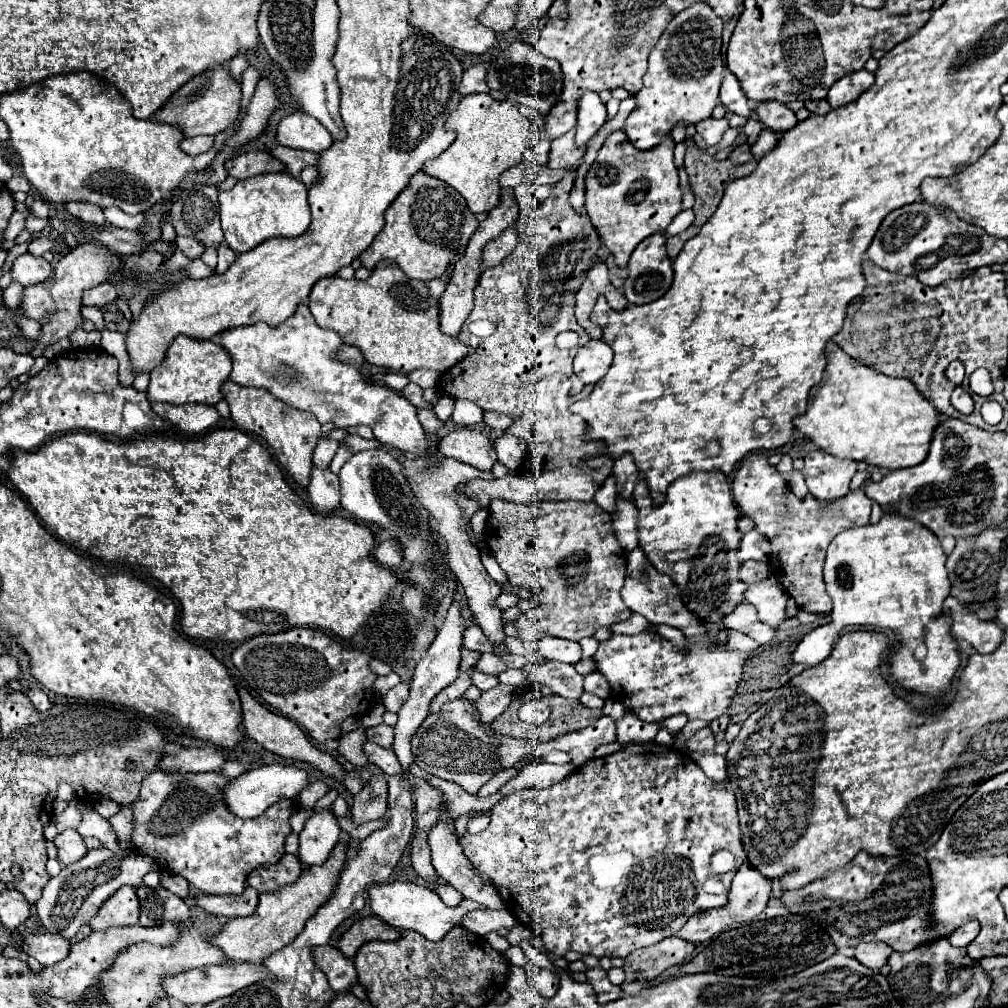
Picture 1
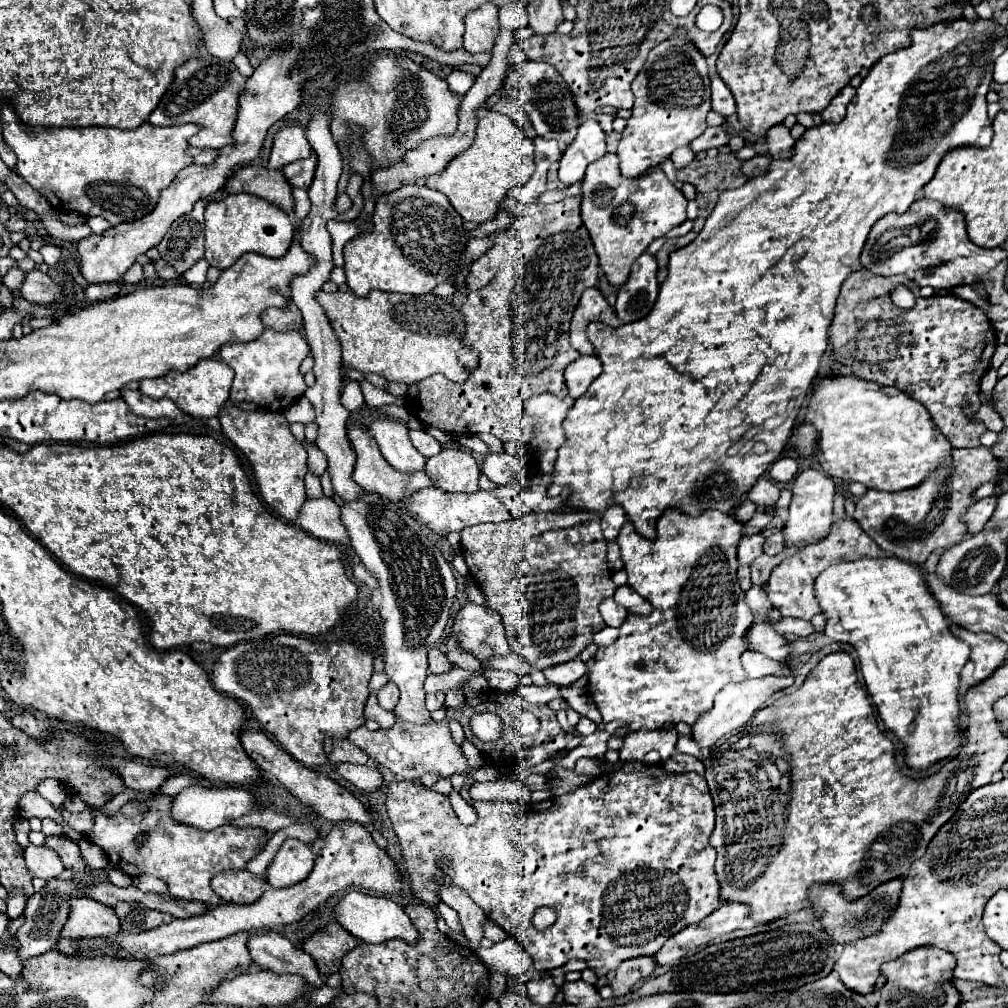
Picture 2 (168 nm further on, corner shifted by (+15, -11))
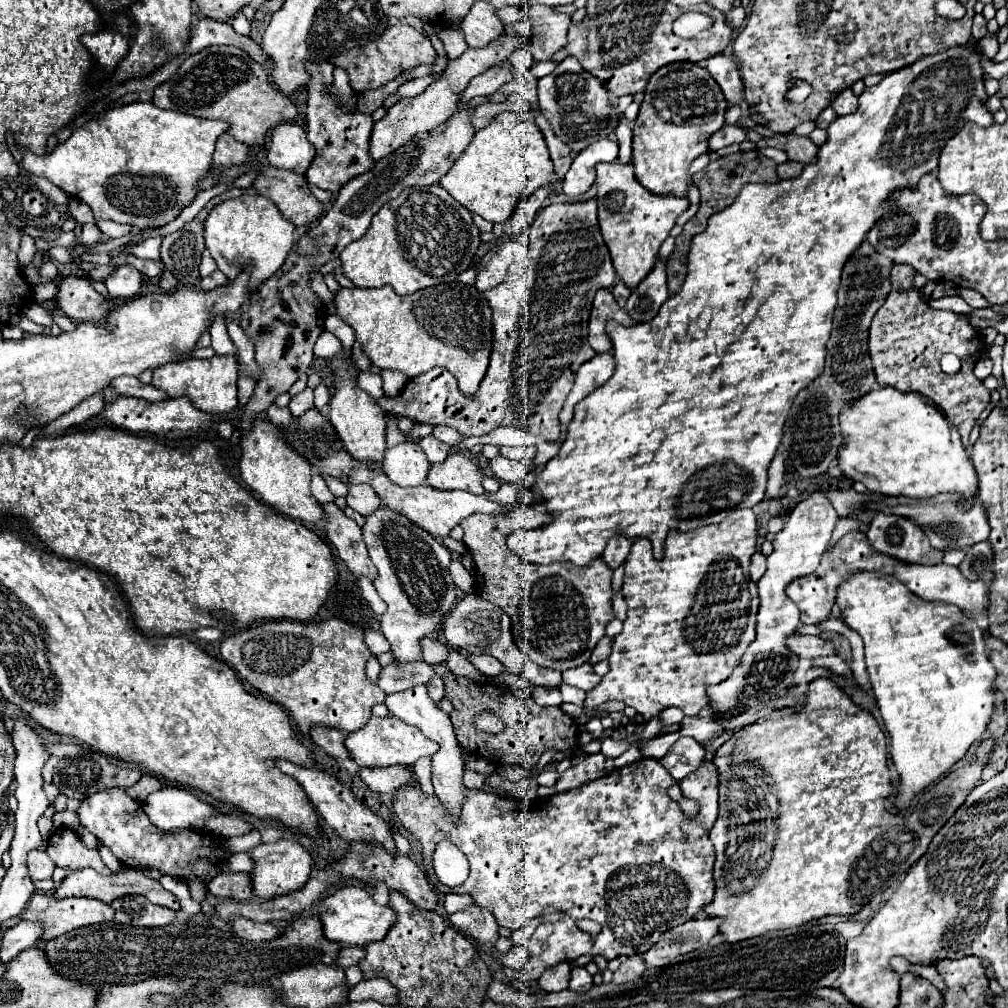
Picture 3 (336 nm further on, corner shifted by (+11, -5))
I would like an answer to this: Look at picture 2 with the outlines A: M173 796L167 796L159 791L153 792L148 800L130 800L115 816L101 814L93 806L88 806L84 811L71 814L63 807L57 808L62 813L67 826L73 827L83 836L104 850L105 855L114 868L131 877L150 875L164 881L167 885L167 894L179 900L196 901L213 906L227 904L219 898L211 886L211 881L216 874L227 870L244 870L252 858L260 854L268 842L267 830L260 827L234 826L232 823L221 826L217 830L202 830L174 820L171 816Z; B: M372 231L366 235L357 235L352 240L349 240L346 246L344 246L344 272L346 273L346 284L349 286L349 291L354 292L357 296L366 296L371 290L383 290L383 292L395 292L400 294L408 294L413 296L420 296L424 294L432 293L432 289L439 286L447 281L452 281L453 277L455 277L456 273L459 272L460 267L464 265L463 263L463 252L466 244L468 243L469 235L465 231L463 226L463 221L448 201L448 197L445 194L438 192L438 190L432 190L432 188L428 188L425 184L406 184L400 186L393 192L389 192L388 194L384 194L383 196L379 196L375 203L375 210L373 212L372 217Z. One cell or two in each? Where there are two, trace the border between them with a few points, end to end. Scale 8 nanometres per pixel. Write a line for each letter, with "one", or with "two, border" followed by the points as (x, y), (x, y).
A: two, border (97, 810), (94, 814), (92, 826), (86, 835)
B: one

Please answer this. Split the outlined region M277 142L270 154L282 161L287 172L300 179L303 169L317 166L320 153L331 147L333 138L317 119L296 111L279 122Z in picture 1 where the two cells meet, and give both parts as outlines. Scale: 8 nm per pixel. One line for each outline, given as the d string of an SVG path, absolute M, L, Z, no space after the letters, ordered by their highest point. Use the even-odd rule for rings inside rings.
M296 111L279 122L276 132L278 145L320 154L331 147L333 138L317 119Z
M276 145L271 151L271 156L282 161L287 172L295 179L300 179L303 169L308 166L317 166L320 154L303 151L300 149L291 149L281 145Z

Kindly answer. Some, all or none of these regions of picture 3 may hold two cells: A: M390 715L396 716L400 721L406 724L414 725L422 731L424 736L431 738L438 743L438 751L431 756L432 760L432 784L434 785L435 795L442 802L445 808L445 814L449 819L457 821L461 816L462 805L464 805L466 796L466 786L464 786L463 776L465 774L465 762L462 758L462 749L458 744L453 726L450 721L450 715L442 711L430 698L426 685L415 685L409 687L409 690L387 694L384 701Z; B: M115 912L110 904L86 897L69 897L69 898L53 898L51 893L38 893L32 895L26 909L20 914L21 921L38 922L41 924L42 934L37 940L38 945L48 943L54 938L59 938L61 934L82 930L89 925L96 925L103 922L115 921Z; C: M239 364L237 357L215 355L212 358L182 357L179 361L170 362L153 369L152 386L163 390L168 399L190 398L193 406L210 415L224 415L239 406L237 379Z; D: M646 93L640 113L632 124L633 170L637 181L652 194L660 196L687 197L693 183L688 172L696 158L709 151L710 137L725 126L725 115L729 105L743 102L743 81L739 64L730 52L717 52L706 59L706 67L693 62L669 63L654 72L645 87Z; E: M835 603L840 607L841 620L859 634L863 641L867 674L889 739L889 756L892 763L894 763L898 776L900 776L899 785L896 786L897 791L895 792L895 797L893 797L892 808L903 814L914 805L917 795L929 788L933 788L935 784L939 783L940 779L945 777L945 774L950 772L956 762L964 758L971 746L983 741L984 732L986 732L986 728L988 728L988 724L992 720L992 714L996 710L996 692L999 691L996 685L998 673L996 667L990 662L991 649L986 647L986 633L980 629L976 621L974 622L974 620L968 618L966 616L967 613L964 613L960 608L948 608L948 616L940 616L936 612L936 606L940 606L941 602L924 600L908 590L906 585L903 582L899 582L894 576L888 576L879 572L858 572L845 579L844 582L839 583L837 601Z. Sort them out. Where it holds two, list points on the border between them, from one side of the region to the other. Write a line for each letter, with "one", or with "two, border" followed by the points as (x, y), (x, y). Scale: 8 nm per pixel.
A: one
B: one
C: one
D: two, border (706, 67), (707, 72), (729, 104)
E: one

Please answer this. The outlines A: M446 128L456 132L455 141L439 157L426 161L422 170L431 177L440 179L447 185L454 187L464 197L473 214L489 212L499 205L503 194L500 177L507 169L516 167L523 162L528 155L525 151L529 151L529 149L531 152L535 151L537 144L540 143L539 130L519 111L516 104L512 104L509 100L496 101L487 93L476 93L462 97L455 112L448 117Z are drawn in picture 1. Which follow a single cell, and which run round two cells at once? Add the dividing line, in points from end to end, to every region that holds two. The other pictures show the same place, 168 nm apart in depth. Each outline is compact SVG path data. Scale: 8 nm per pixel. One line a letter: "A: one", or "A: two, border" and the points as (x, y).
A: one

